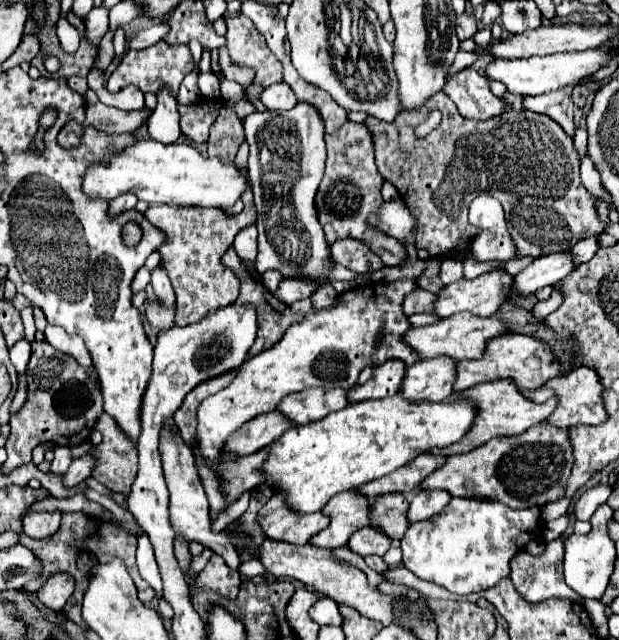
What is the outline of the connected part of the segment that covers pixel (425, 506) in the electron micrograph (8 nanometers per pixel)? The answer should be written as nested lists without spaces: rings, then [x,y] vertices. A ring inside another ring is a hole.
[[[419,490],[411,498],[409,506],[409,520],[429,520],[431,516],[439,514],[451,500],[451,494],[445,490]]]

